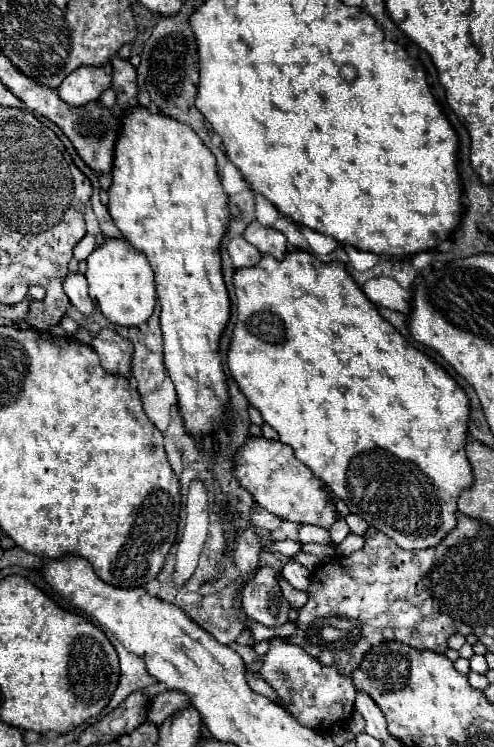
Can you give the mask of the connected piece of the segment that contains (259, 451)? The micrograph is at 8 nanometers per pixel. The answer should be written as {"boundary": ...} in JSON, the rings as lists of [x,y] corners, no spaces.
{"boundary":[[[249,438],[247,444],[237,452],[235,458],[235,478],[239,484],[251,492],[255,502],[279,516],[281,520],[297,524],[315,524],[329,528],[337,520],[335,500],[329,496],[325,484],[303,466],[293,450],[283,442],[273,442],[267,438]]]}

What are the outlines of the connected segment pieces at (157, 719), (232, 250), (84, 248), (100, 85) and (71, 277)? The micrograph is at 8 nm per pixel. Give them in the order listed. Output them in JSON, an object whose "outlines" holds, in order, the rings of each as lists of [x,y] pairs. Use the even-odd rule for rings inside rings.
{"outlines":[[[[165,690],[163,694],[151,698],[147,720],[159,726],[165,718],[169,718],[169,714],[173,714],[181,708],[189,708],[189,706],[191,706],[191,700],[187,694],[177,692],[177,690]]],[[[235,236],[229,242],[227,252],[229,252],[235,268],[251,268],[251,266],[259,264],[259,260],[261,260],[261,252],[255,246],[251,246],[243,236]]],[[[85,234],[83,240],[75,246],[75,258],[77,260],[85,260],[93,250],[95,250],[95,236],[93,234]]],[[[111,64],[99,68],[81,66],[61,82],[57,92],[67,104],[83,106],[91,100],[99,100],[99,96],[109,86],[111,86]]],[[[73,272],[73,274],[67,274],[65,280],[63,280],[63,290],[65,294],[69,296],[71,304],[81,312],[81,314],[91,314],[95,310],[95,304],[93,300],[89,298],[89,292],[87,292],[87,280],[81,272]]]]}

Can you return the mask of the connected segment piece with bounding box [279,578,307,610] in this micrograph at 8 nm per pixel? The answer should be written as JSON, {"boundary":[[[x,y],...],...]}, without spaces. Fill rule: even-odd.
{"boundary":[[[279,580],[279,586],[281,586],[281,590],[283,590],[283,594],[285,594],[285,598],[287,598],[287,602],[293,606],[293,608],[303,608],[305,606],[305,600],[307,600],[307,592],[301,592],[301,590],[295,590],[287,580]]]}

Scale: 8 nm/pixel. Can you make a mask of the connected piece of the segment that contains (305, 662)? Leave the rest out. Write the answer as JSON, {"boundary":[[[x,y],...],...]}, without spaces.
{"boundary":[[[271,638],[269,652],[265,656],[265,664],[261,668],[261,676],[275,688],[281,696],[285,710],[291,712],[299,724],[321,730],[329,728],[335,722],[347,720],[353,712],[355,690],[349,676],[339,674],[335,668],[319,664],[315,658],[305,654],[301,648],[287,644],[283,638]]]}

